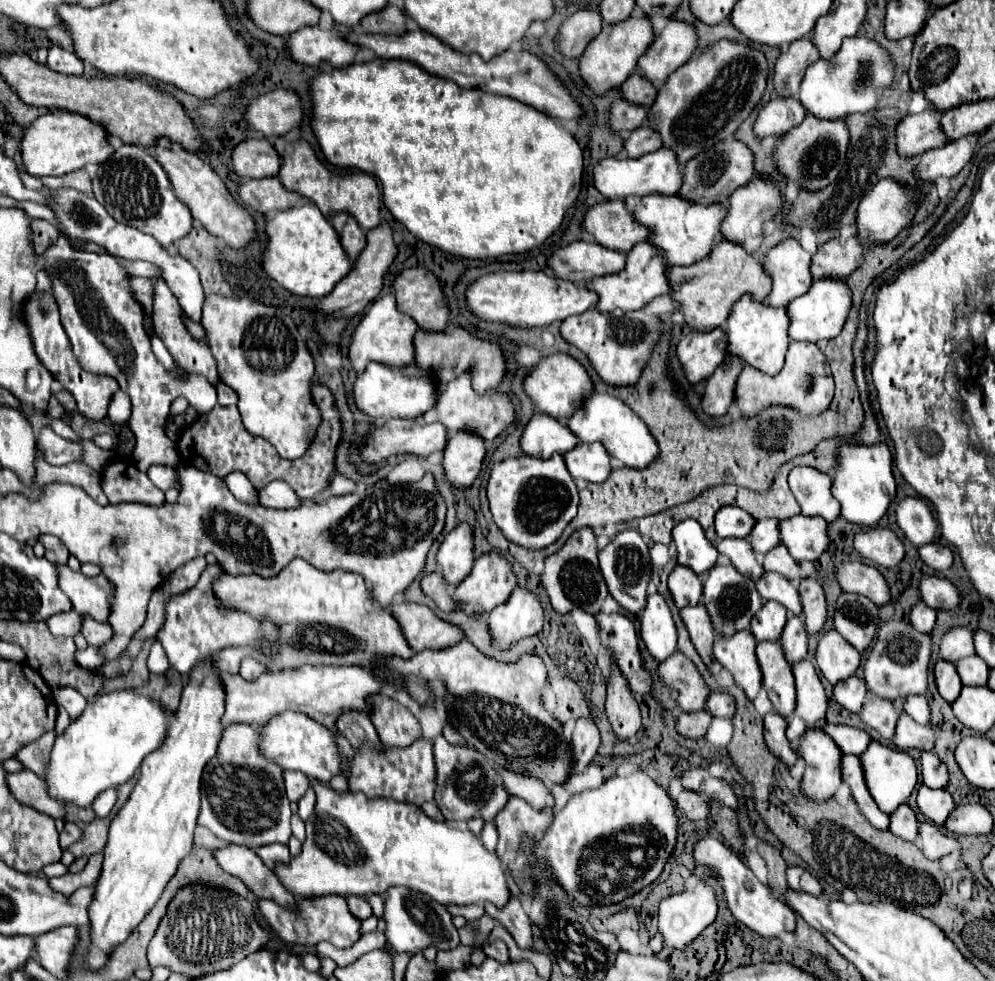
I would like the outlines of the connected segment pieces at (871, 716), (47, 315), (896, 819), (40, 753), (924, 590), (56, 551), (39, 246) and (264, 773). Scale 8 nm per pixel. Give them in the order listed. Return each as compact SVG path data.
M875 698L865 700L859 716L869 728L877 730L885 740L893 738L893 728L899 716L895 712L895 706L889 700L875 700Z
M33 294L31 296L31 300L25 304L25 324L31 330L33 346L35 346L35 352L39 356L41 364L55 376L55 380L61 382L61 386L69 394L73 394L73 398L77 400L77 406L79 406L79 414L91 422L101 422L107 416L107 408L109 408L113 394L117 392L117 382L109 380L107 376L93 376L77 364L77 360L71 352L69 338L65 336L65 330L61 328L57 304L51 294Z
M901 804L891 816L889 816L889 832L893 832L895 836L913 842L917 838L917 816L915 812L907 806Z
M49 730L45 732L39 740L23 746L19 752L17 752L17 760L23 764L23 768L35 772L37 776L41 776L41 768L45 768L45 760L49 760L49 746L47 742L53 742L57 738L55 730Z
M937 576L921 578L919 596L927 606L931 606L935 610L941 610L941 608L951 610L951 608L955 608L955 598L959 600L957 588L949 580L937 578Z
M41 536L41 544L45 546L45 558L49 562L53 562L53 564L67 564L69 552L61 544L61 540L57 540L57 536Z
M31 220L31 244L37 254L45 252L49 244L59 236L57 228L51 226L47 220Z
M233 724L223 730L217 758L221 762L209 762L201 780L201 812L199 824L209 828L217 838L259 848L265 844L289 844L289 800L283 794L283 770L277 764L269 764L257 752L259 726Z

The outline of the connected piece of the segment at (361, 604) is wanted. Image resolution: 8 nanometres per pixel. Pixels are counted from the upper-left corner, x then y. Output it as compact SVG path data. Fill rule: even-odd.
M297 558L293 560L281 574L275 578L261 578L261 576L227 576L221 574L219 580L213 584L213 594L221 602L221 608L235 608L241 612L251 614L257 622L273 620L275 628L279 630L279 638L275 642L277 652L269 652L277 668L295 668L301 664L321 666L321 664L335 664L335 666L351 666L351 664L369 664L369 668L379 666L379 656L401 656L409 658L413 652L407 646L405 638L401 636L397 620L387 610L381 610L369 600L369 590L365 582L355 572L333 570L333 572L317 572L311 564Z

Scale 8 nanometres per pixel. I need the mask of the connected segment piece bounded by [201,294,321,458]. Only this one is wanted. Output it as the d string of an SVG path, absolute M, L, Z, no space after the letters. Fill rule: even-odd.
M209 294L205 296L205 302L203 302L201 324L205 328L211 354L217 362L217 372L221 382L225 382L239 396L237 408L241 412L241 420L245 428L255 436L269 440L277 448L281 458L299 458L309 446L309 440L313 438L313 432L317 430L317 424L321 420L309 394L315 364L307 344L297 338L295 354L291 362L285 364L285 368L271 372L271 370L255 370L249 366L247 350L243 346L245 330L253 322L257 322L258 318L263 318L263 314L275 316L275 310L279 310L262 304L260 300L248 296ZM264 310L268 310L269 314Z

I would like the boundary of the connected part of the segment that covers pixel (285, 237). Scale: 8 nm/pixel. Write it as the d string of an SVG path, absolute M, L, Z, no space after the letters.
M311 202L277 212L267 222L265 234L267 244L261 252L261 268L271 280L295 296L323 298L333 290L333 284L351 270L351 262L345 260L337 232L333 232L331 222Z

